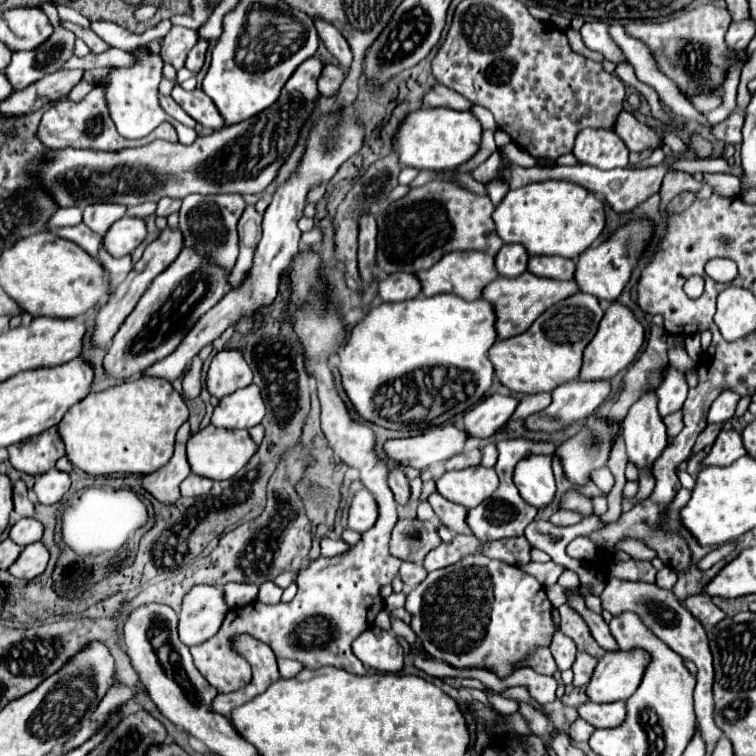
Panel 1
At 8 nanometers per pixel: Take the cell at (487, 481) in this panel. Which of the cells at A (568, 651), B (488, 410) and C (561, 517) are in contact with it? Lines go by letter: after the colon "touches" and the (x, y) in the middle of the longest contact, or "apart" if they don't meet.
A: apart
B: apart
C: apart

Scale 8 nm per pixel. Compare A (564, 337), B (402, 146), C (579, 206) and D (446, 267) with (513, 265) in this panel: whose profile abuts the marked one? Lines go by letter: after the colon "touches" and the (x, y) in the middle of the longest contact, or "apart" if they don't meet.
A: apart
B: apart
C: touches (522, 244)
D: touches (495, 266)

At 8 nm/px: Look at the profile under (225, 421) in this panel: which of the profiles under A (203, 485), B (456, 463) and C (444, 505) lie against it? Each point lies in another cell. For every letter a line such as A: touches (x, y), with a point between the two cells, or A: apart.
A: apart
B: apart
C: apart

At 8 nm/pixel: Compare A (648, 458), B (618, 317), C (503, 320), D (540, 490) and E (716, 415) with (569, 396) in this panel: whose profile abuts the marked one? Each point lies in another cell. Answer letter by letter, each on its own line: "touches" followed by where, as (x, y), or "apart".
A: apart
B: touches (595, 379)
C: apart
D: apart
E: apart

